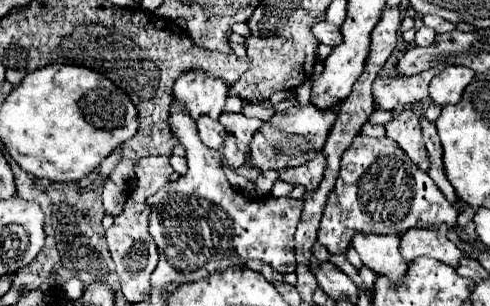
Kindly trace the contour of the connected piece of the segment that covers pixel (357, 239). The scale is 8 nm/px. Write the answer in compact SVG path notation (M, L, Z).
M356 233L352 245L366 267L370 267L374 273L390 277L390 281L400 281L402 273L406 273L408 269L408 263L402 261L402 255L398 251L398 235Z

